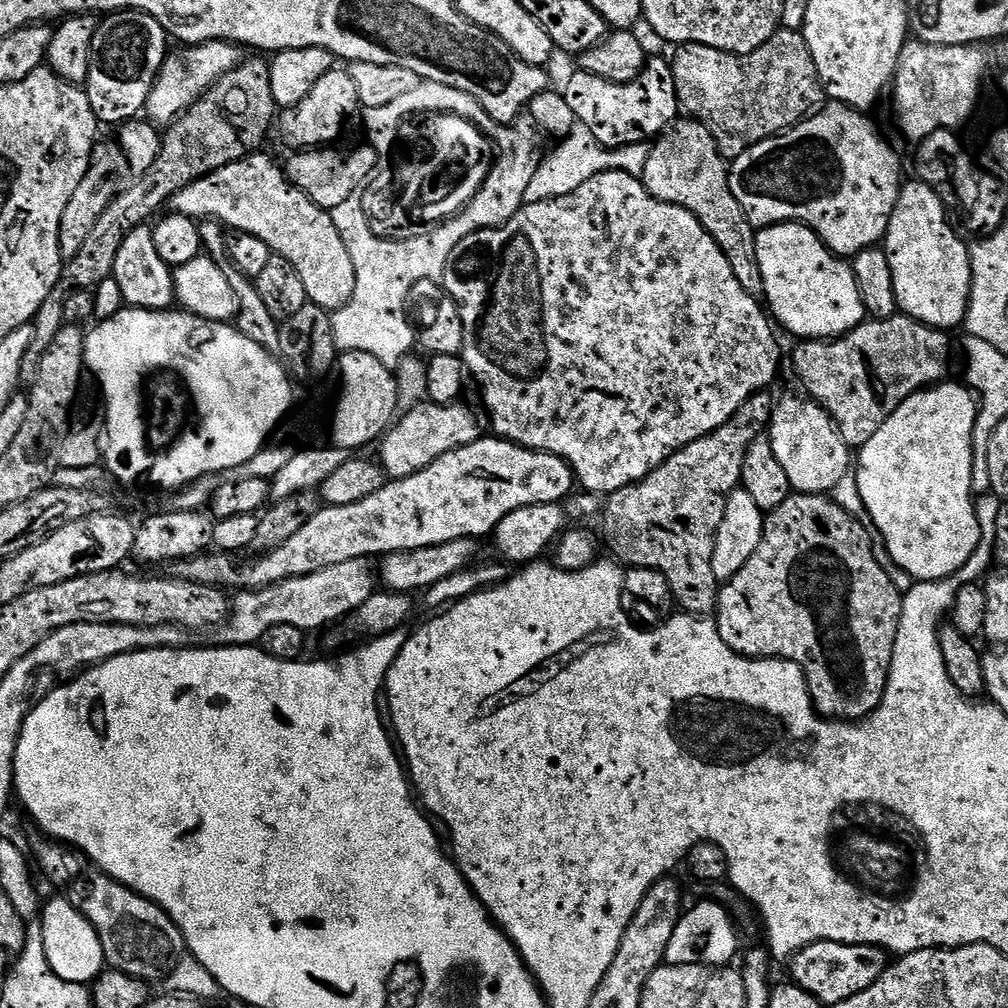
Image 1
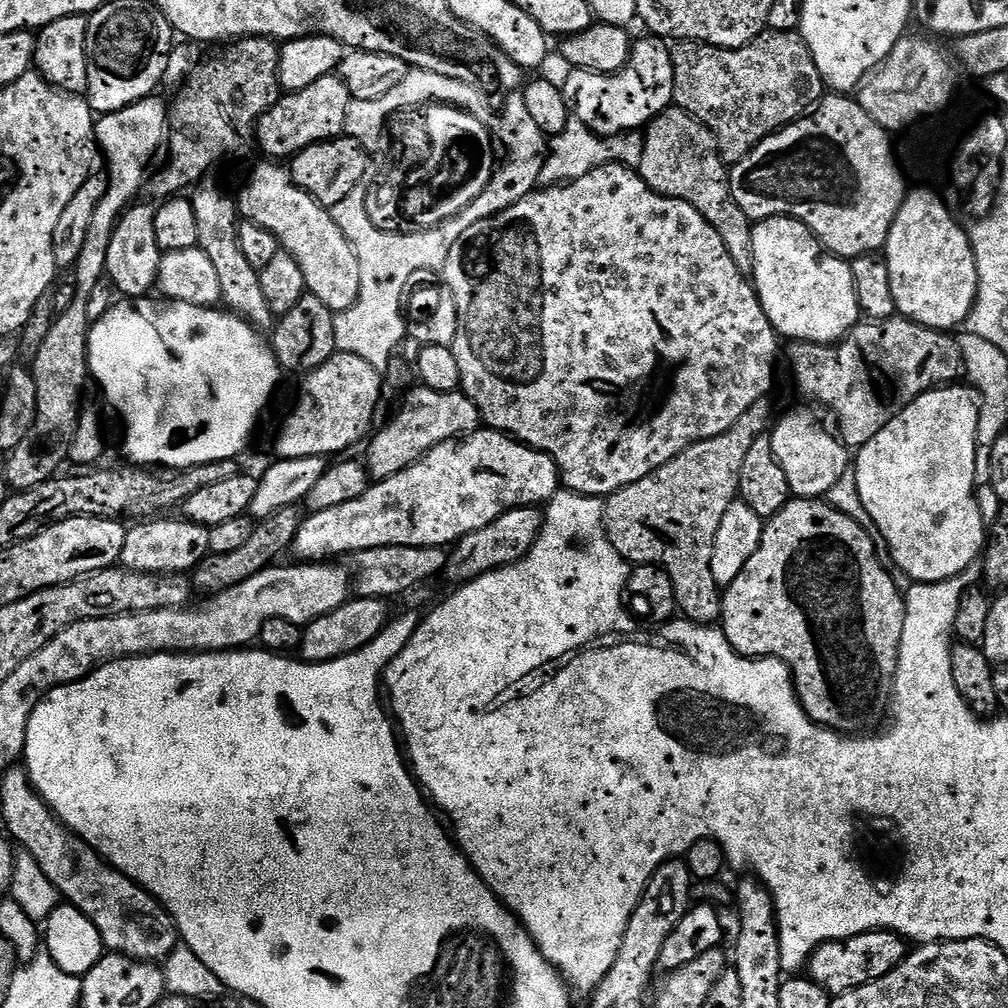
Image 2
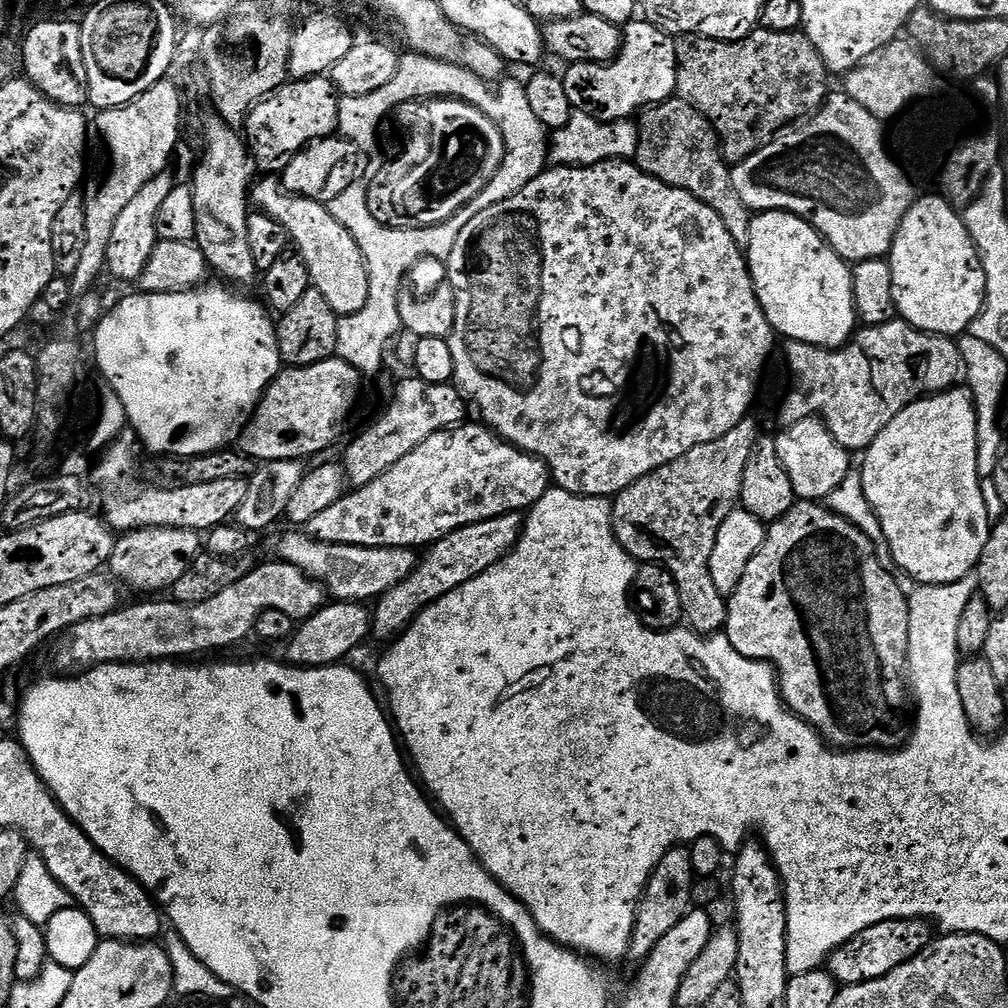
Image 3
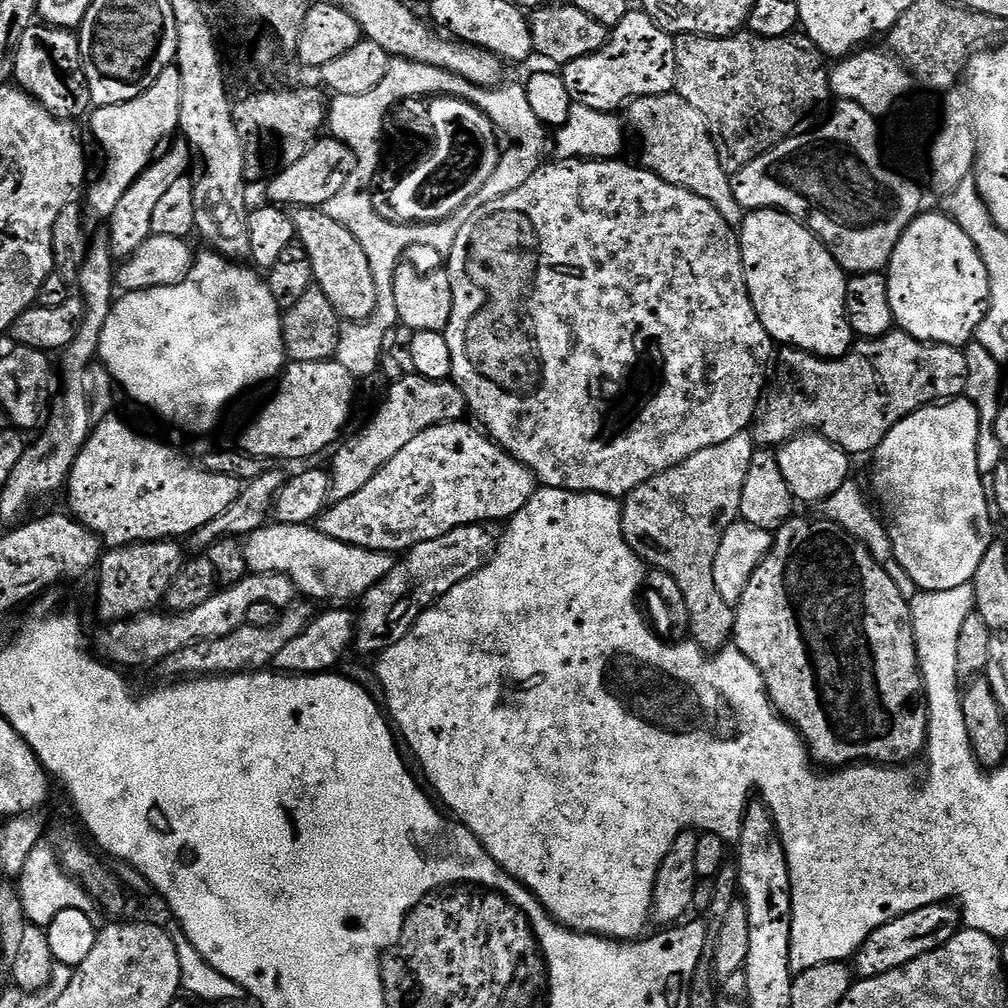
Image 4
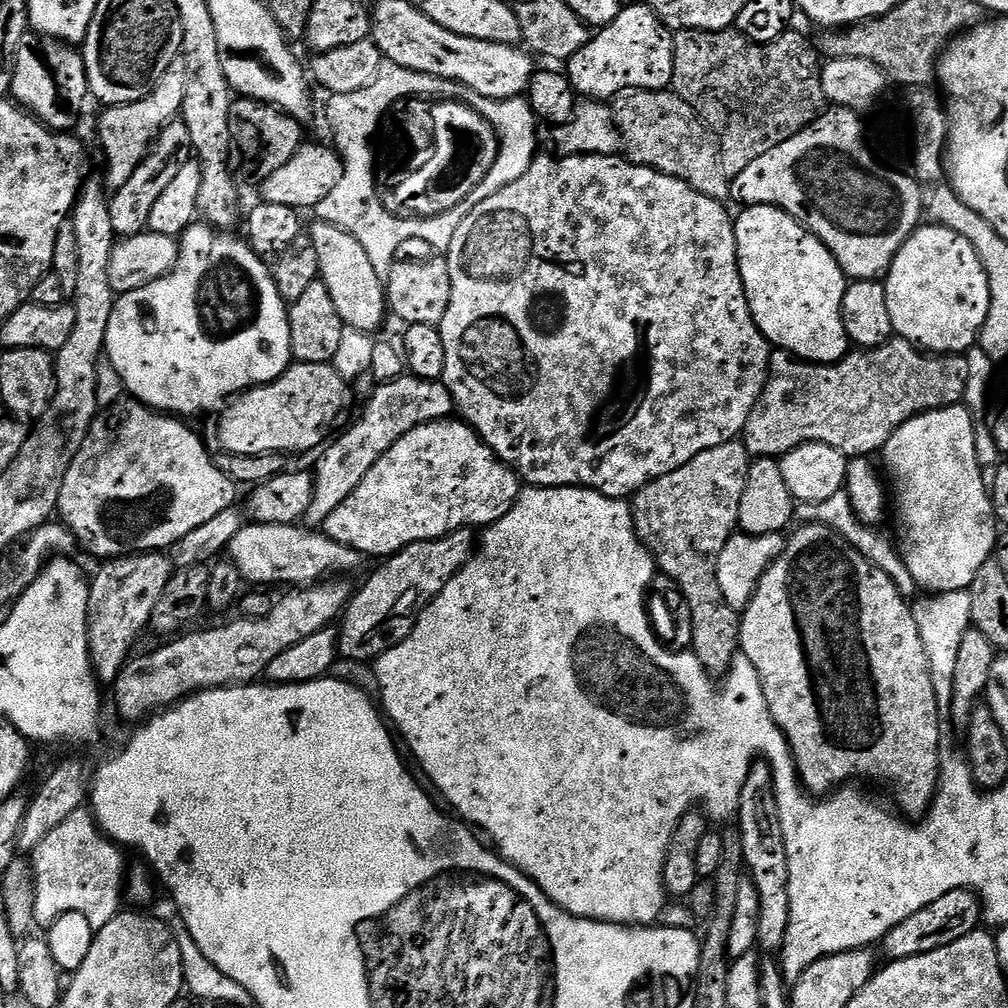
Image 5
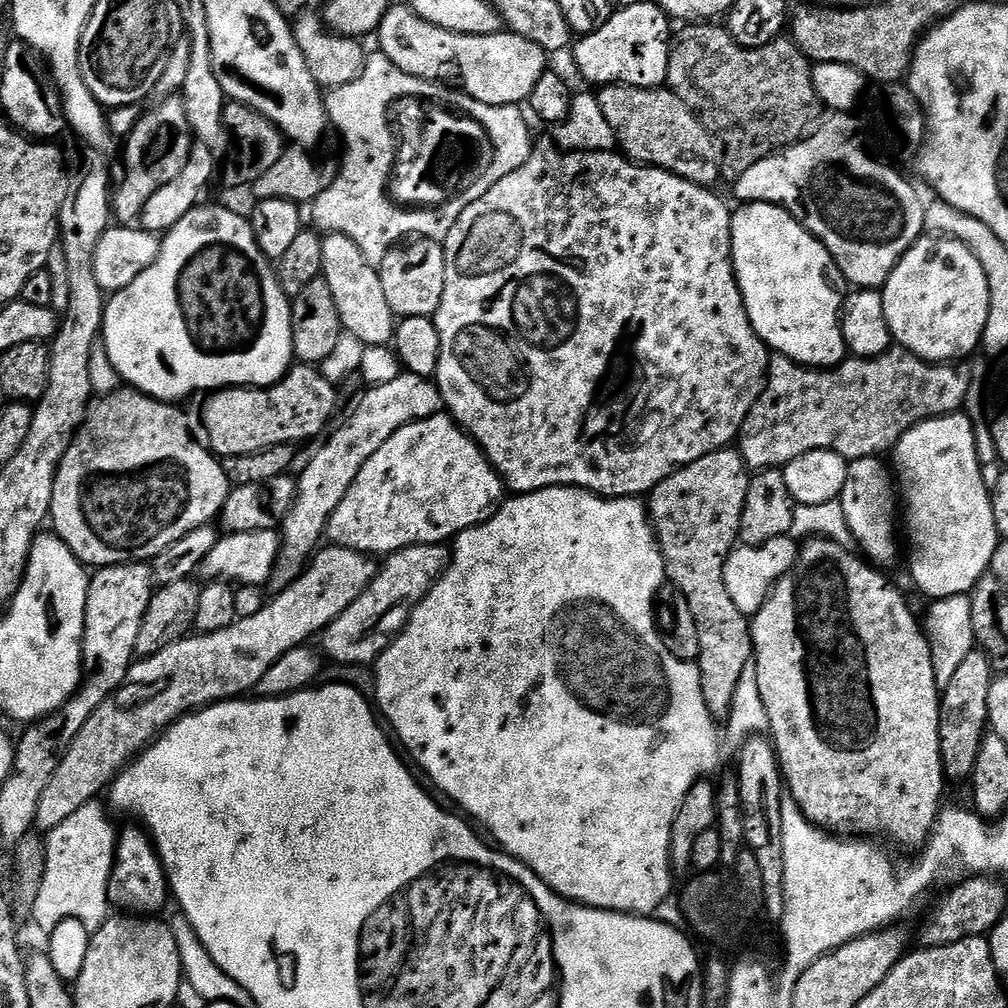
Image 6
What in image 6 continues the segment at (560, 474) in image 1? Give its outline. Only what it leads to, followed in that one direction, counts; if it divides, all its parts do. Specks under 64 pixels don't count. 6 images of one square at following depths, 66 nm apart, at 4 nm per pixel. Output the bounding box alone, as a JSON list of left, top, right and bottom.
[326,414,506,554]

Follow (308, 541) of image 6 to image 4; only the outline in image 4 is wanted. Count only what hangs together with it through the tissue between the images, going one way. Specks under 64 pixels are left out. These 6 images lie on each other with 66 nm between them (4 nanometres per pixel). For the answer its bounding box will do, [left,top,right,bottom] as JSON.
[330,374,465,501]

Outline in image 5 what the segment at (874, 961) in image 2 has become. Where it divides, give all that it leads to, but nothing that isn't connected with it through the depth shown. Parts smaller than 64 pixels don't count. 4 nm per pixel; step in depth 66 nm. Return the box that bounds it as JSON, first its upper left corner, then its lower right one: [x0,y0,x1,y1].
[882,888,982,961]

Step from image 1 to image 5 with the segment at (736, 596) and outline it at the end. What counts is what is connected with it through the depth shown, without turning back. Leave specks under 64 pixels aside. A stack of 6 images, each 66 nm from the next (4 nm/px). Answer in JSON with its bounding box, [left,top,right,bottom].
[739,524,942,818]

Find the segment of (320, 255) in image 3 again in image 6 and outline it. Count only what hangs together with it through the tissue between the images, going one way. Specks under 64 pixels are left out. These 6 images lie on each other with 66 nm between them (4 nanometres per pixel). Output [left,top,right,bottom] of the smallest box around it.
[322,234,398,345]

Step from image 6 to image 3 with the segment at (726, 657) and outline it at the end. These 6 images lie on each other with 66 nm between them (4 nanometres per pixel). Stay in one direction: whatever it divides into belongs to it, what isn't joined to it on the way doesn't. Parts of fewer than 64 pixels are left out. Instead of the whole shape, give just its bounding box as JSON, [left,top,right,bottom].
[612,418,762,638]

